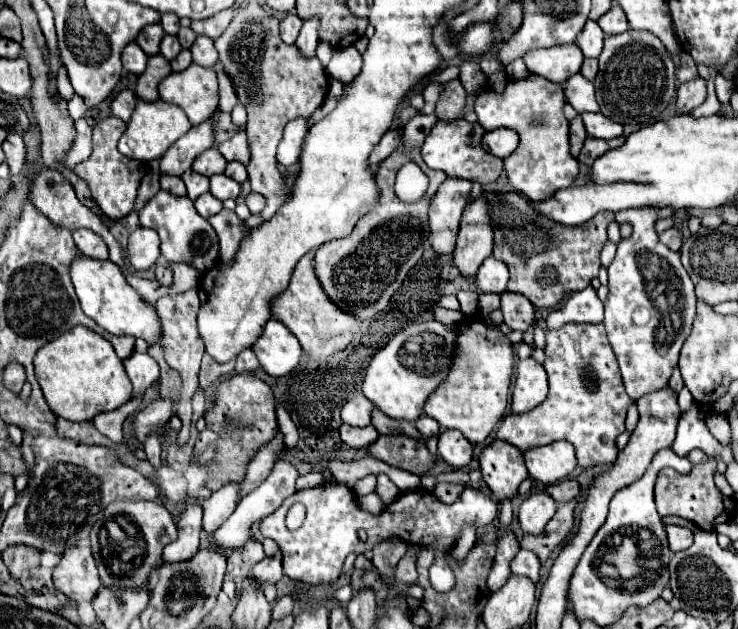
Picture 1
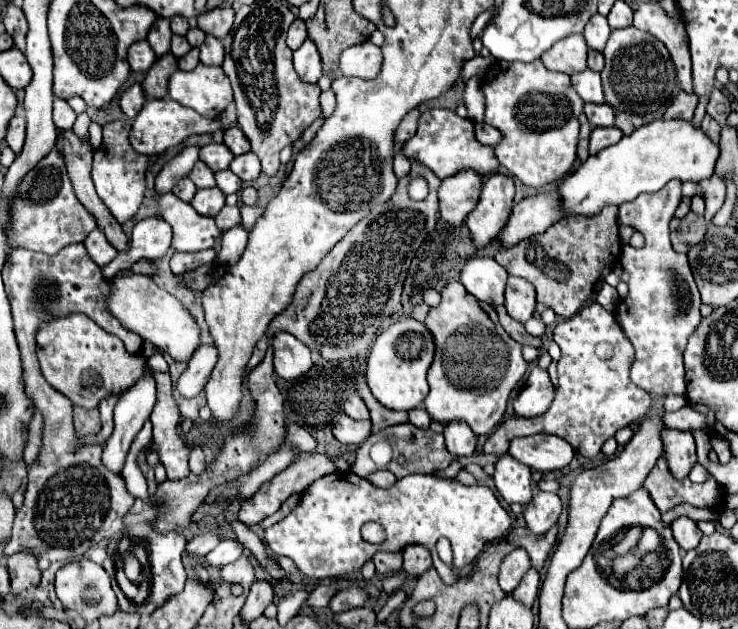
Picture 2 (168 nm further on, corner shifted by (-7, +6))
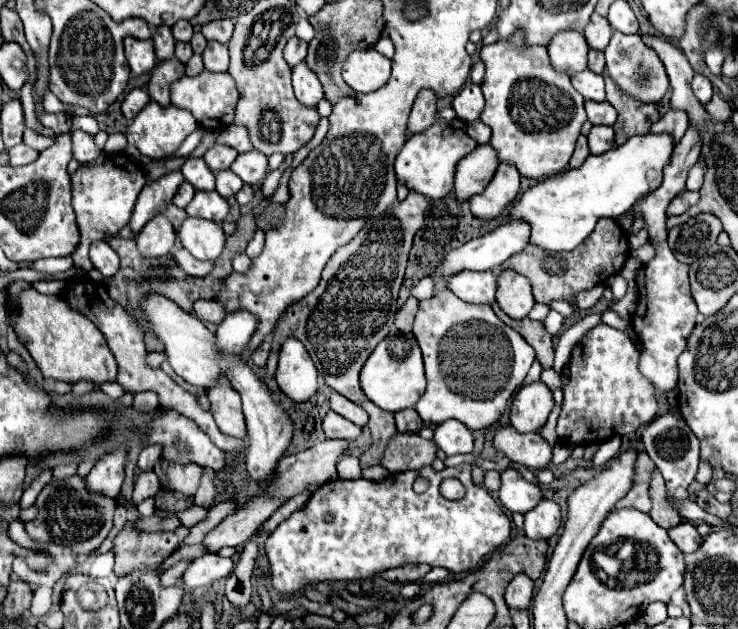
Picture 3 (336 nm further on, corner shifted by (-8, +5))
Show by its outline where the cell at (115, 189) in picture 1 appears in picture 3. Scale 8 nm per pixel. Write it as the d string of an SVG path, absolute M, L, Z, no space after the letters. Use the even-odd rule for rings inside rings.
M114 157L102 167L80 167L72 175L72 207L76 213L78 229L80 229L80 245L72 253L74 267L80 271L90 271L92 263L88 259L88 247L92 241L108 239L116 235L128 221L138 199L138 193L146 185L146 175L138 165L128 163L126 157Z

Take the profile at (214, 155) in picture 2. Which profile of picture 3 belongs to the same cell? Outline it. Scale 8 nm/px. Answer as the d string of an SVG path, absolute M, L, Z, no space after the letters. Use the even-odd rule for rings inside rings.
M214 145L214 147L210 147L210 149L206 151L206 155L204 155L206 165L208 165L214 173L218 173L218 171L222 171L222 169L228 169L228 167L234 163L234 159L236 159L236 149L226 147L226 145Z

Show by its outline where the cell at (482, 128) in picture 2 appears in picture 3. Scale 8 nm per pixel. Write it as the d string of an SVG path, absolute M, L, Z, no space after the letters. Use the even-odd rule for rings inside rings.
M472 121L472 123L468 123L468 135L476 141L476 143L480 143L480 145L486 145L488 141L490 141L490 129L488 129L488 125L484 125L482 121Z

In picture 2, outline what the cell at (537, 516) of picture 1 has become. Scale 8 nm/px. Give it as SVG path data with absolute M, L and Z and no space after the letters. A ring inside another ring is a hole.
M537 492L533 500L525 506L525 522L533 534L547 532L561 514L561 500L551 492Z

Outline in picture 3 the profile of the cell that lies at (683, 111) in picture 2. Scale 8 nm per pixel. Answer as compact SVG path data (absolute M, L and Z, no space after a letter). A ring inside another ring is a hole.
M666 111L658 123L652 125L650 133L668 133L670 137L674 137L676 143L680 143L680 137L684 137L688 129L688 117L682 111Z

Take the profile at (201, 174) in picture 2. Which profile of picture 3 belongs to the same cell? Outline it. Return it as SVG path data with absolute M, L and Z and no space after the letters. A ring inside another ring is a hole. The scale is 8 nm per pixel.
M188 157L182 165L182 175L200 191L212 191L214 189L214 173L208 169L208 165L198 157Z

